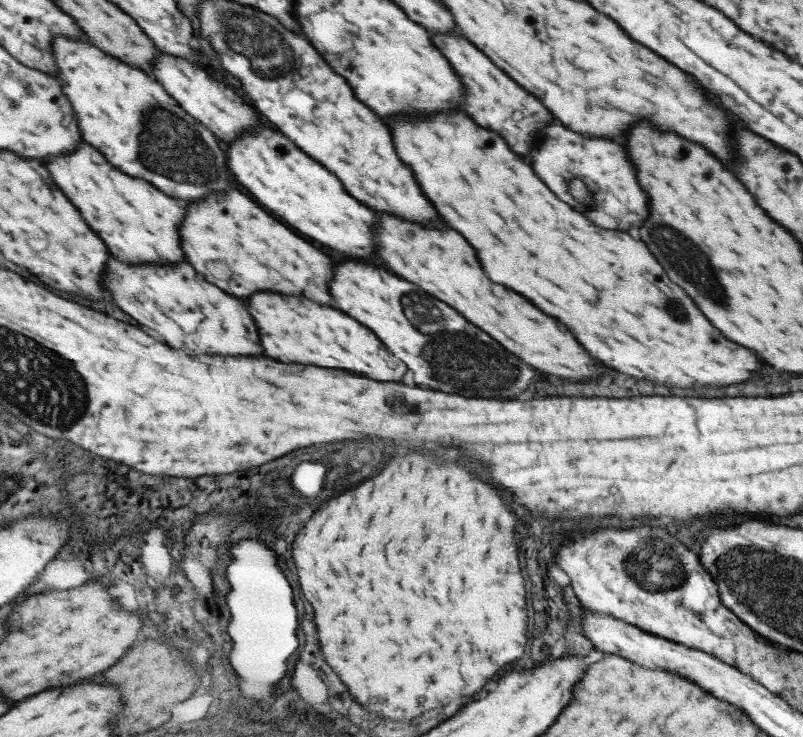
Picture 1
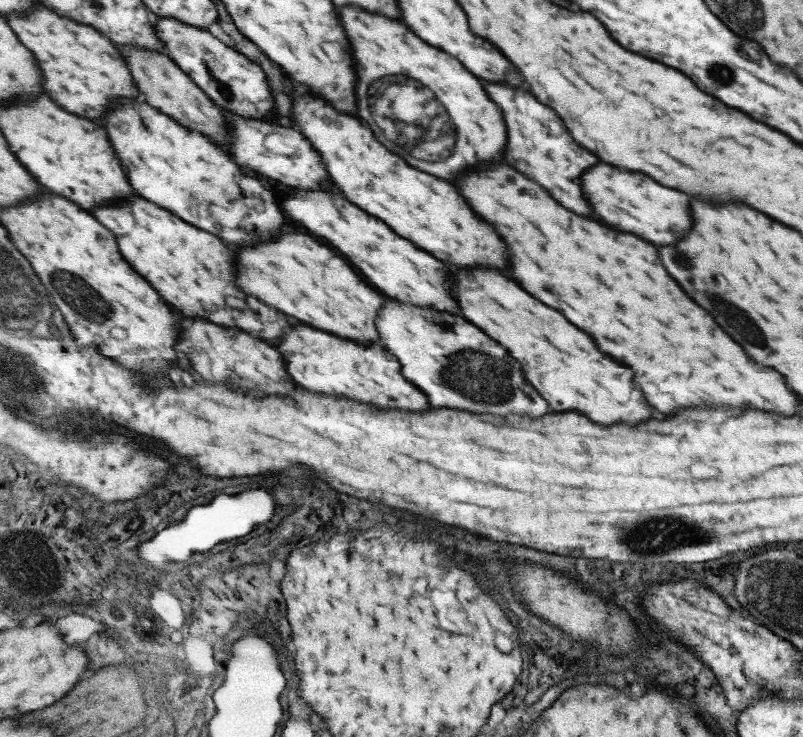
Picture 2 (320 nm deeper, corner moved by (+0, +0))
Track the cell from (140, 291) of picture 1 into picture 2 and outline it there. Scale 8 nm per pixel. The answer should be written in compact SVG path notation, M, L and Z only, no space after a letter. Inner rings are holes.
M177 314L183 322L183 332L179 336L179 350L187 352L195 370L201 372L207 380L219 382L233 382L235 386L255 386L255 390L263 390L265 394L291 394L291 390L297 388L295 380L287 372L287 362L283 360L281 352L267 342L253 338L247 332L229 330L223 326L217 326L213 322L185 318L183 314Z

